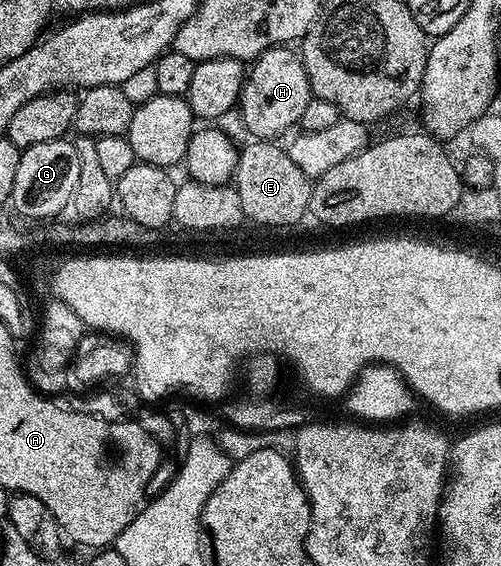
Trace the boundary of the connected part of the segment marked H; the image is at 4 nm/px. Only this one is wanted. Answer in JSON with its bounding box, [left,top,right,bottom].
[240,45,310,140]

